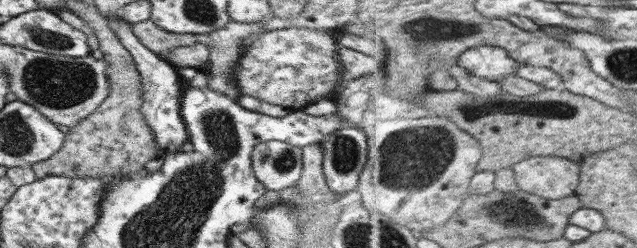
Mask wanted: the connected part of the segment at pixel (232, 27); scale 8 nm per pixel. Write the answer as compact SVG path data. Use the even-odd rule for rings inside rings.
M272 16L254 23L230 20L224 27L205 33L201 40L207 43L210 49L210 71L207 76L208 87L211 87L212 91L228 95L234 101L242 95L234 84L234 67L238 65L242 53L238 45L241 45L243 39L259 33Z

